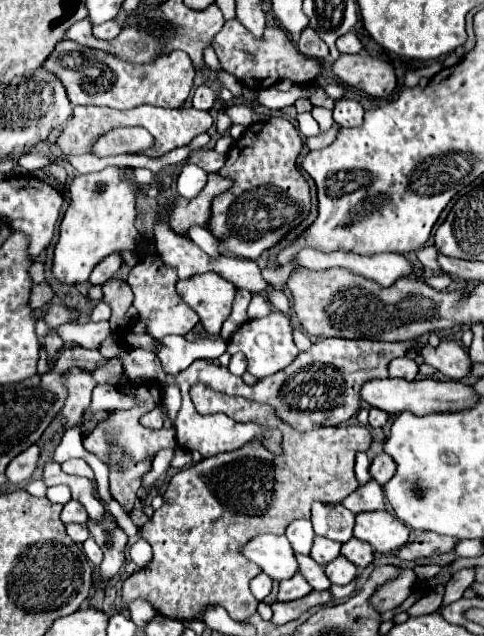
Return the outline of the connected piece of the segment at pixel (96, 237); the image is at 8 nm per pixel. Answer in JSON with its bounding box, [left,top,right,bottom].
[53,168,141,284]

